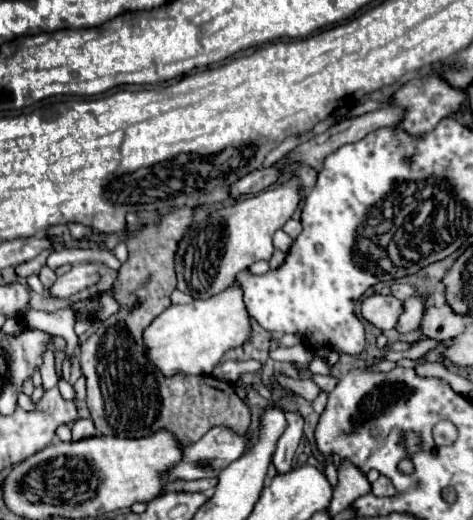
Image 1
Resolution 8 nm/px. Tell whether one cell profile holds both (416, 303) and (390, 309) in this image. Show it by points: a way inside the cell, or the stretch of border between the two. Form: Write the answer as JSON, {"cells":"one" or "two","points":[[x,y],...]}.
{"cells":"two","points":[[394,332],[396,325],[398,324],[398,319],[400,318],[401,312],[404,312],[403,300]]}

